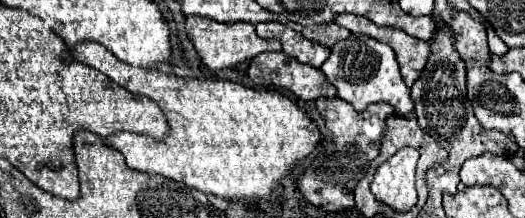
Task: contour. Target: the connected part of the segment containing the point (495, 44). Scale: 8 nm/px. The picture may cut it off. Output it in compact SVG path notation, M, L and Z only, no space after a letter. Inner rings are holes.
M484 21L484 27L486 27L486 35L488 35L488 49L490 49L490 53L494 53L494 55L504 55L504 53L508 51L506 43L502 43L502 39L498 39L498 35L496 35L494 29L490 27L490 23Z

